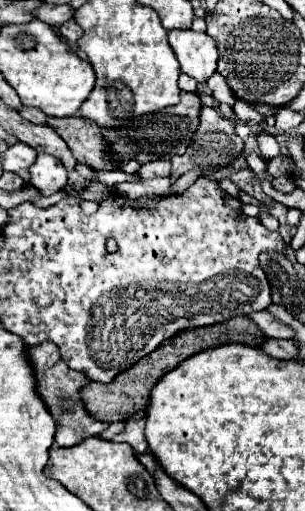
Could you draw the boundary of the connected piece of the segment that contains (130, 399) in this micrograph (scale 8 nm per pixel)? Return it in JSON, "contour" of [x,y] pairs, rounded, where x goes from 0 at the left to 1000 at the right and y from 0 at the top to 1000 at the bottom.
{"contour":[[[767,620],[748,624],[734,632],[715,636],[682,636],[682,640],[649,640],[649,644],[623,644],[623,648],[597,648],[590,656],[544,663],[511,687],[498,687],[492,695],[479,695],[479,703],[459,703],[439,718],[426,718],[420,726],[400,726],[374,746],[361,750],[315,750],[315,746],[289,746],[269,761],[262,761],[262,777],[275,785],[275,796],[289,804],[289,812],[302,812],[321,824],[413,824],[426,812],[439,812],[446,804],[466,804],[485,796],[485,781],[492,781],[492,761],[505,757],[505,750],[551,726],[564,726],[590,706],[616,703],[623,695],[669,687],[682,679],[708,679],[728,671],[800,671],[820,679],[846,679],[872,659],[852,652],[852,644],[839,640],[839,632],[820,620]]]}

